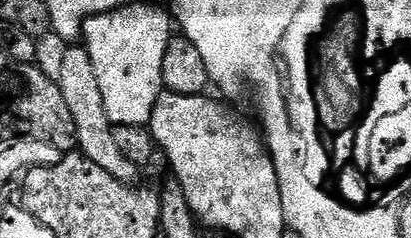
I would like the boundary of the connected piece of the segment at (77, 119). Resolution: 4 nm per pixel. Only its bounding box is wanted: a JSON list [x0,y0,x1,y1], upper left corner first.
[57,47,141,184]

